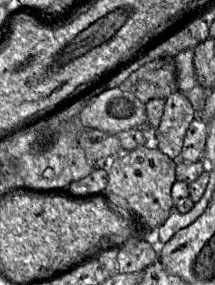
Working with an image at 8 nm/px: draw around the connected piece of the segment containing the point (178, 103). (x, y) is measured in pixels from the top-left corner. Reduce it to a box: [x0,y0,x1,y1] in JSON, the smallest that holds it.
[152,91,197,160]

